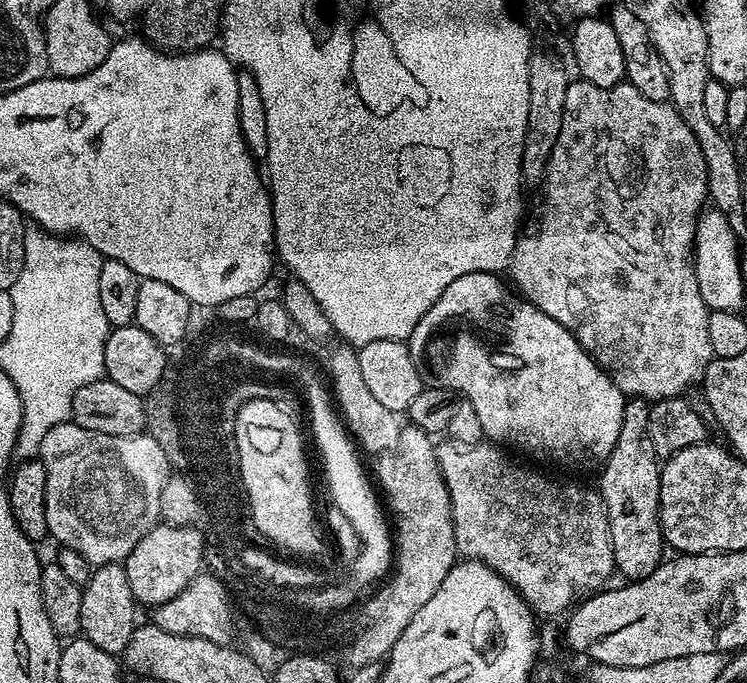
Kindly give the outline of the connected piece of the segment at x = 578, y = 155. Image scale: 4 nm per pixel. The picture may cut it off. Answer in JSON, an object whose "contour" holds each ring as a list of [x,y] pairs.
{"contour":[[[579,78],[573,79],[566,90],[566,114],[562,114],[562,131],[558,133],[558,142],[550,154],[550,162],[544,171],[542,189],[544,201],[540,204],[540,221],[533,232],[525,231],[517,239],[516,249],[512,252],[511,283],[515,291],[525,300],[550,314],[554,322],[566,326],[570,334],[584,349],[592,355],[596,365],[618,386],[625,397],[639,398],[649,402],[669,400],[671,396],[680,396],[692,383],[703,381],[704,372],[713,360],[710,350],[710,337],[706,331],[708,307],[702,302],[702,293],[698,291],[698,278],[694,270],[694,249],[696,246],[696,223],[701,212],[705,211],[708,200],[708,179],[706,162],[698,146],[698,138],[682,122],[678,110],[668,102],[654,102],[627,82],[615,84],[612,88],[594,86]]]}

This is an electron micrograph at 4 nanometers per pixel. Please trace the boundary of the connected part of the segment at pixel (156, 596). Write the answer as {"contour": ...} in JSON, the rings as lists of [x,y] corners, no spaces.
{"contour":[[[181,524],[174,530],[162,529],[156,525],[123,560],[126,578],[130,582],[130,590],[134,594],[137,605],[165,604],[178,594],[182,594],[182,590],[186,590],[186,586],[192,583],[195,576],[201,575],[200,563],[206,560],[204,540],[200,533],[180,532],[180,529]]]}

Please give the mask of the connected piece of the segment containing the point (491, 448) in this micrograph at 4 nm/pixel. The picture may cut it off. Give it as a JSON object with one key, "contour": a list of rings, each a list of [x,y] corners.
{"contour":[[[444,442],[444,445],[441,443],[437,447],[436,460],[440,463],[440,473],[452,503],[457,553],[469,560],[480,560],[488,568],[493,568],[520,593],[537,617],[556,616],[564,611],[567,613],[577,597],[600,586],[595,584],[613,575],[616,563],[612,557],[604,503],[595,487],[587,488],[584,484],[560,485],[540,472],[531,472],[515,464],[507,454],[503,447],[492,442],[467,446]]]}

